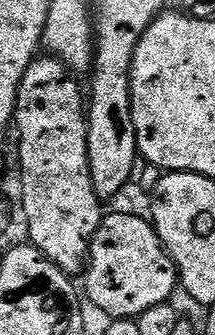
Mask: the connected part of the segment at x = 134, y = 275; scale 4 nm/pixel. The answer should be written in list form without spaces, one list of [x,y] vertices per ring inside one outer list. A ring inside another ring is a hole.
[[[131,212],[104,215],[91,240],[86,276],[91,304],[100,308],[107,318],[137,318],[153,306],[168,303],[179,284],[175,263],[163,248],[154,224],[150,219],[143,217],[142,220]]]

